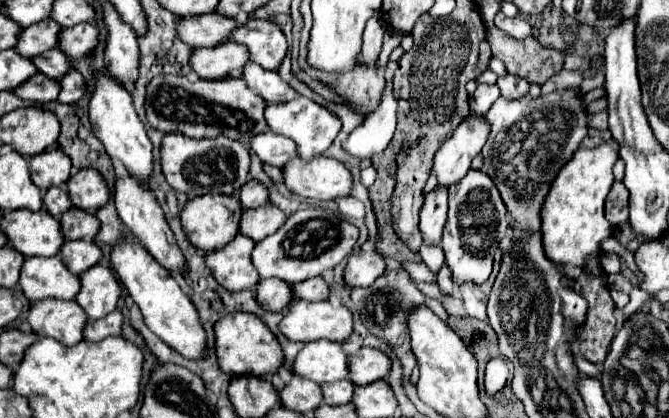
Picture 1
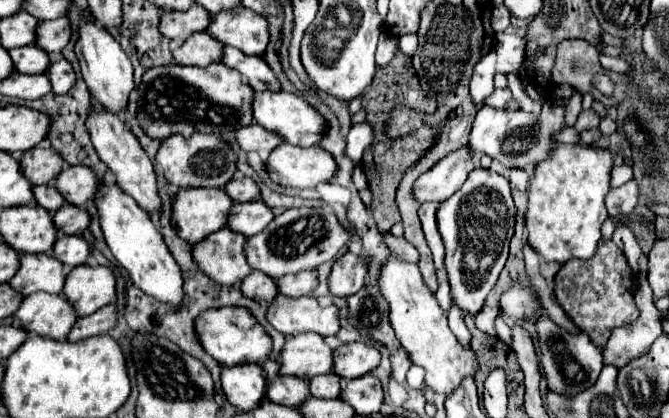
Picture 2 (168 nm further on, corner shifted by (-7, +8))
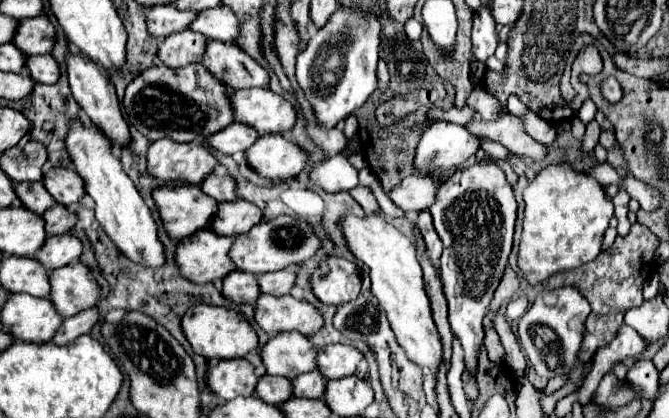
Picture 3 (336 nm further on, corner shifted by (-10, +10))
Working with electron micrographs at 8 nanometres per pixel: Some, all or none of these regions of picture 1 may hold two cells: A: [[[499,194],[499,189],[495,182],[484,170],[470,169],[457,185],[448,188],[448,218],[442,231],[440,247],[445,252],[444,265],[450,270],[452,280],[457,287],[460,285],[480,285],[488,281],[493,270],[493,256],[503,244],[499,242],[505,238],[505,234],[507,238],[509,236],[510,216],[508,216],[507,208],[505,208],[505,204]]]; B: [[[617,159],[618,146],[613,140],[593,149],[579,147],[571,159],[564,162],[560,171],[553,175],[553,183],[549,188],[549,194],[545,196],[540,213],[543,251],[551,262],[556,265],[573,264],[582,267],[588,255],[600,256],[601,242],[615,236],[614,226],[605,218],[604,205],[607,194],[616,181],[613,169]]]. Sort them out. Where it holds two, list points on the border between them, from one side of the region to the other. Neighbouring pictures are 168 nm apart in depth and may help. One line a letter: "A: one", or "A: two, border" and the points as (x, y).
A: one
B: one

